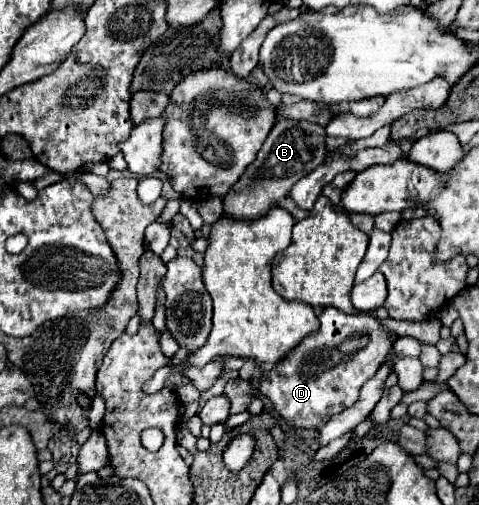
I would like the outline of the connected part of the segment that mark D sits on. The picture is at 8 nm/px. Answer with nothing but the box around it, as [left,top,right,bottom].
[261,308,397,430]

